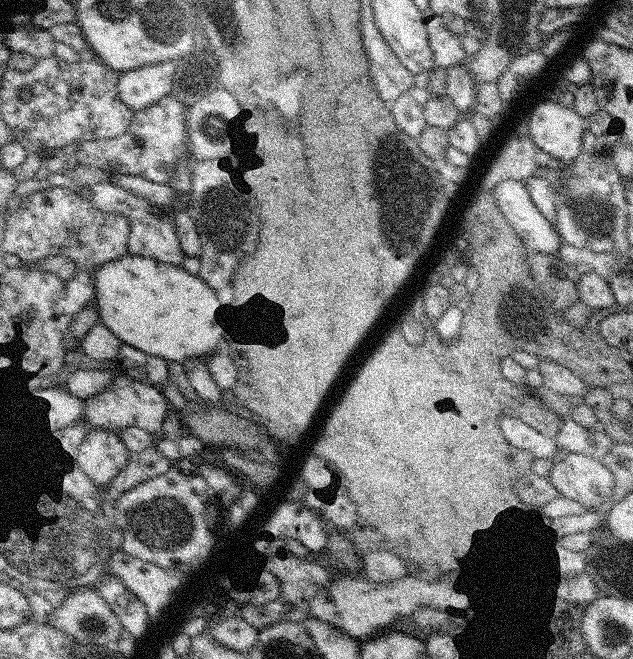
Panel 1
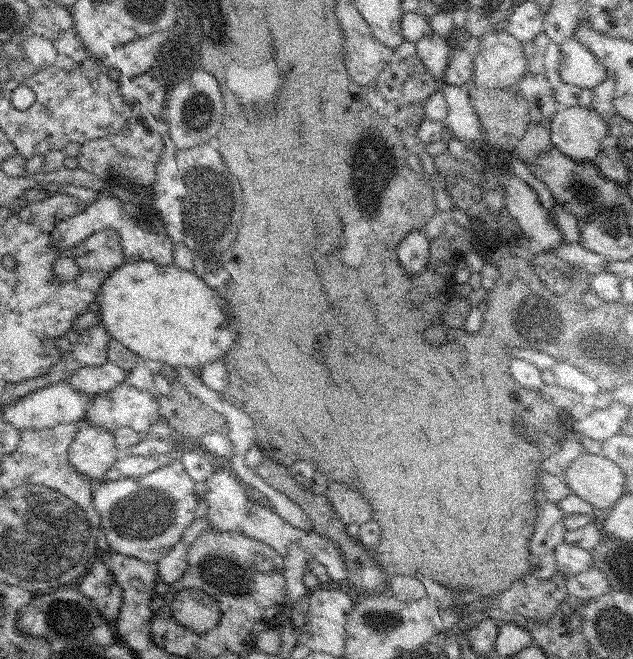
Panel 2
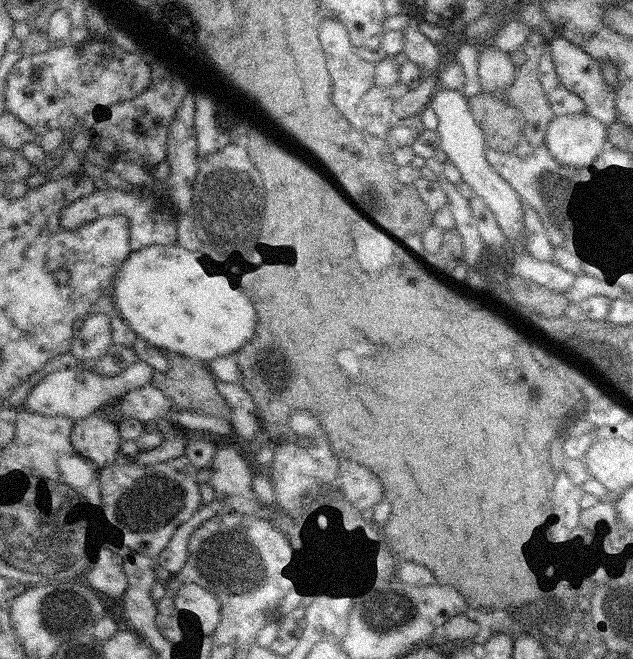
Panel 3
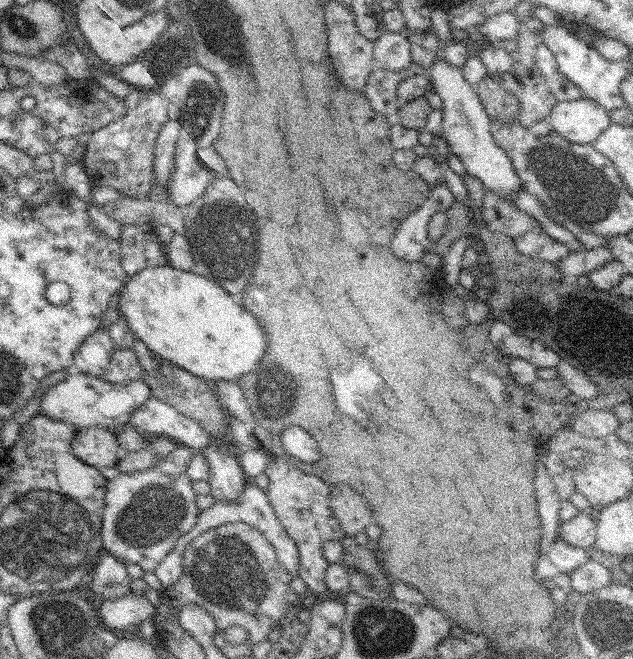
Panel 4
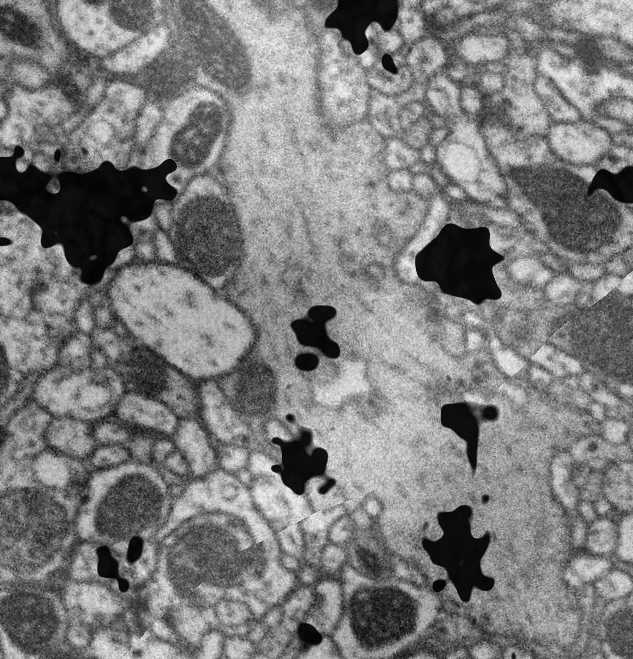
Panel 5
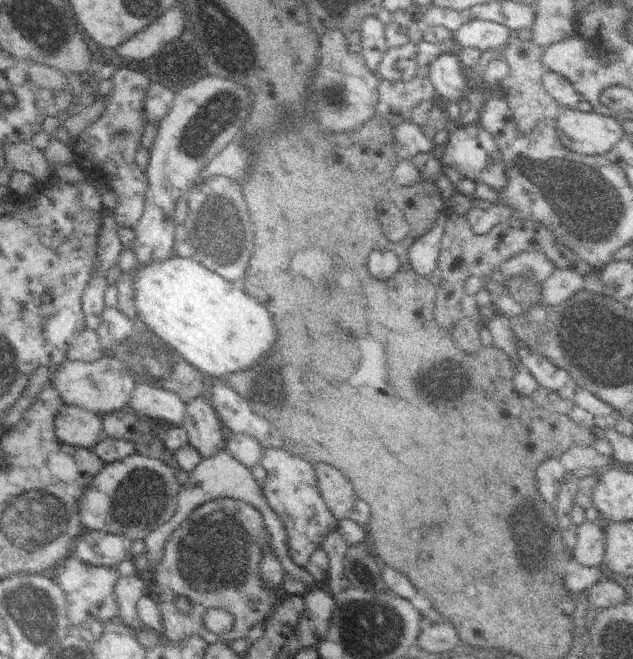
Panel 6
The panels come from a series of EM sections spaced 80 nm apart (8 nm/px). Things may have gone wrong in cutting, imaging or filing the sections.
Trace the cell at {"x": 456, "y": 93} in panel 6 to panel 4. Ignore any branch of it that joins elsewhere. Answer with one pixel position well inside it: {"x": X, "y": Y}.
{"x": 465, "y": 124}

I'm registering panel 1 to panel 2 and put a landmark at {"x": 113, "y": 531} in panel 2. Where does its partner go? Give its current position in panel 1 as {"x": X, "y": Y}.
{"x": 129, "y": 536}

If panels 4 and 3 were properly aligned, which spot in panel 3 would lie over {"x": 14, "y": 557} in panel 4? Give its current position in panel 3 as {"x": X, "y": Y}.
{"x": 12, "y": 546}

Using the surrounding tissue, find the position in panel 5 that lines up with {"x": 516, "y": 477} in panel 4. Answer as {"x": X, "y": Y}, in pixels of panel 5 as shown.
{"x": 537, "y": 484}

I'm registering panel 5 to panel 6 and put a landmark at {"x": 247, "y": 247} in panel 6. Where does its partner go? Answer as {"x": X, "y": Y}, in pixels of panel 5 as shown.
{"x": 236, "y": 255}

